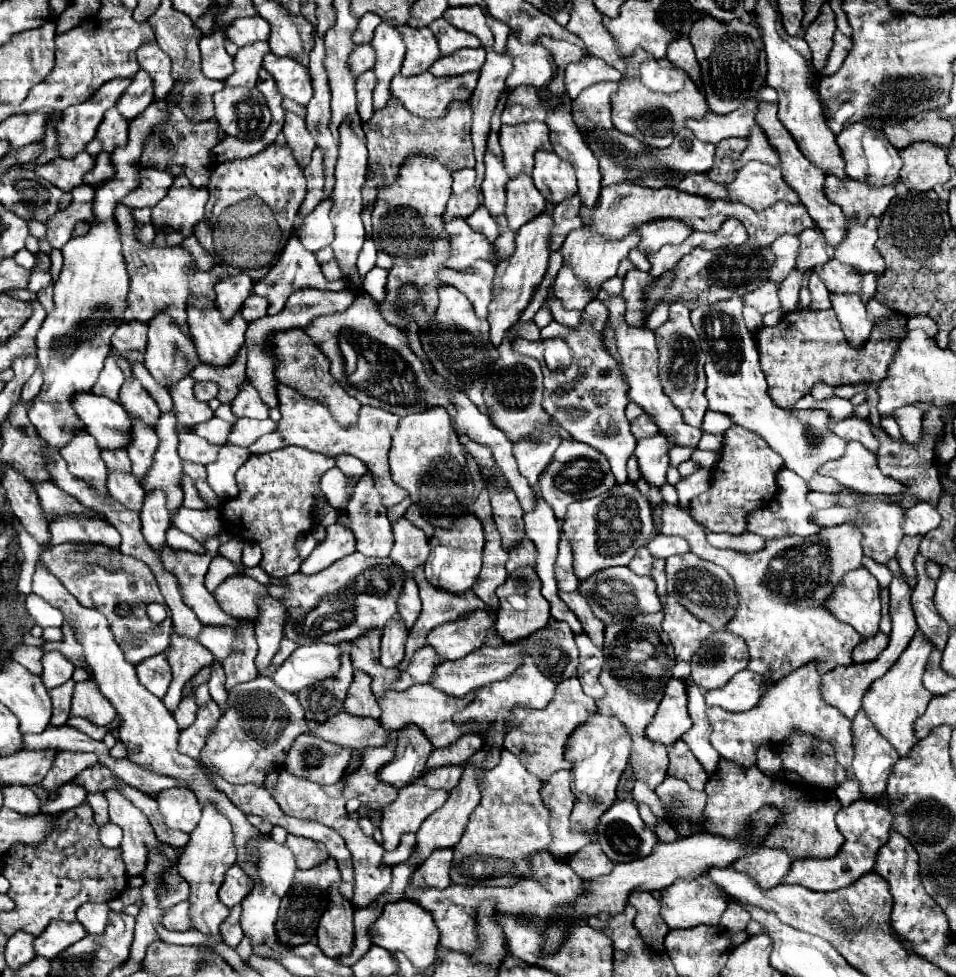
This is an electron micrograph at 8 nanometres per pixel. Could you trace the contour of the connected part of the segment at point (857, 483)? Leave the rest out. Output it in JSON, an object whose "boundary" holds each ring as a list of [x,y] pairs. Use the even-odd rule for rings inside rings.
{"boundary":[[[850,441],[846,453],[840,459],[822,465],[820,473],[834,477],[846,489],[870,495],[896,495],[904,489],[900,481],[886,477],[878,469],[876,455],[858,441]]]}

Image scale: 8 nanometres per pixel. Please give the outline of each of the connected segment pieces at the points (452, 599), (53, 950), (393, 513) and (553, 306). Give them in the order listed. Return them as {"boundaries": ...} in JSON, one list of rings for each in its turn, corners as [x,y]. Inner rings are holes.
{"boundaries":[[[[418,567],[414,573],[414,581],[420,587],[420,599],[422,599],[422,613],[414,627],[410,629],[410,637],[406,643],[406,657],[398,665],[398,669],[406,669],[406,663],[410,661],[414,647],[426,645],[426,638],[430,629],[438,627],[440,623],[458,619],[462,613],[474,611],[476,609],[490,609],[484,605],[474,593],[464,593],[464,595],[452,595],[442,589],[432,587],[426,577],[424,577],[424,567]]],[[[50,921],[50,925],[44,929],[40,937],[34,941],[36,955],[44,955],[48,959],[60,955],[68,945],[80,941],[86,935],[86,929],[82,929],[82,923],[66,923],[66,921]]],[[[406,497],[402,503],[390,507],[390,509],[388,509],[388,519],[390,519],[390,521],[396,521],[398,517],[402,517],[402,515],[406,513],[406,509],[408,509],[410,505],[412,505],[412,501],[410,501],[410,497]]],[[[554,285],[550,287],[548,297],[546,297],[544,303],[550,307],[550,313],[552,313],[552,317],[554,317],[556,323],[560,323],[560,325],[564,325],[564,327],[570,327],[570,329],[578,329],[578,325],[582,325],[582,321],[584,321],[582,313],[584,313],[584,311],[566,309],[564,303],[562,303],[562,299],[558,299],[558,297],[554,295]]]]}

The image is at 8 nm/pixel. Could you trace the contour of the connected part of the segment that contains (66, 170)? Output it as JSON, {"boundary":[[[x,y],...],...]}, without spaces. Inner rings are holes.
{"boundary":[[[82,151],[74,159],[58,159],[50,161],[50,165],[42,165],[36,169],[38,177],[50,181],[54,187],[70,193],[74,187],[84,185],[84,175],[94,169],[94,157]]]}

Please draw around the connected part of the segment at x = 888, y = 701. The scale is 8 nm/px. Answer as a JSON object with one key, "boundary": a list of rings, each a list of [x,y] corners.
{"boundary":[[[918,629],[914,633],[914,637],[910,639],[906,651],[900,655],[900,659],[890,667],[890,671],[886,675],[876,679],[868,687],[864,701],[862,701],[862,707],[868,713],[868,717],[872,719],[872,723],[876,725],[876,729],[894,745],[894,749],[902,757],[908,755],[908,751],[918,743],[918,739],[914,737],[912,723],[926,711],[926,705],[932,699],[932,693],[922,685],[922,675],[926,671],[932,651],[934,651],[934,645]]]}

